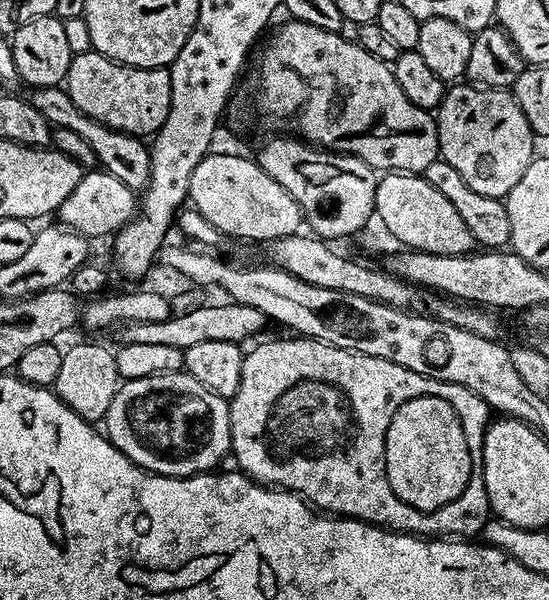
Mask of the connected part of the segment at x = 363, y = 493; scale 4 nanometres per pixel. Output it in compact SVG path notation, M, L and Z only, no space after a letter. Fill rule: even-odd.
M288 337L260 343L245 354L240 387L230 400L231 454L236 455L235 466L250 479L303 497L313 508L337 517L361 519L375 523L389 531L402 531L421 537L476 537L484 530L490 518L488 494L484 484L482 445L488 431L490 408L478 393L462 385L443 383L425 375L414 373L394 361L370 357L366 353L347 351L321 339ZM419 395L437 395L445 398L458 413L467 428L470 457L473 461L469 484L460 496L438 511L416 511L394 495L387 483L384 438L387 426L403 402Z

